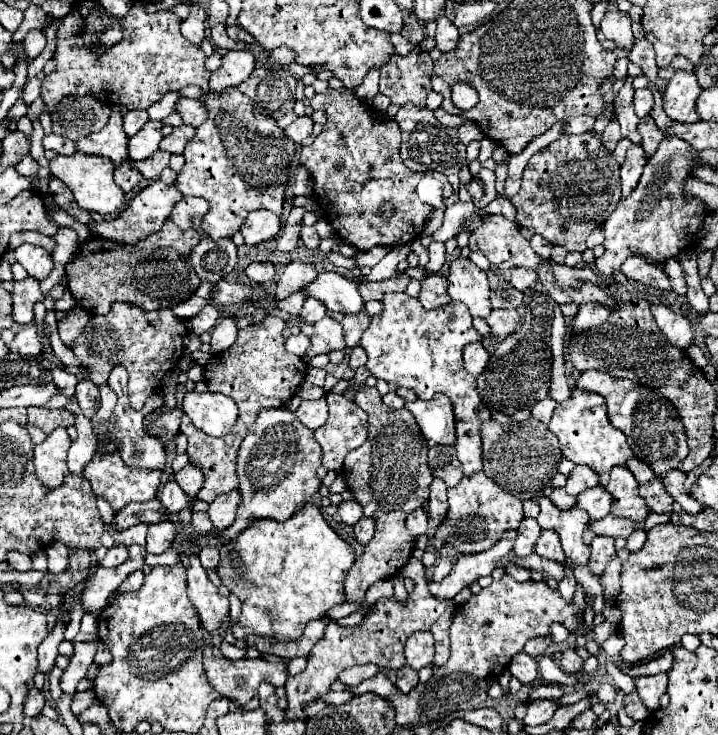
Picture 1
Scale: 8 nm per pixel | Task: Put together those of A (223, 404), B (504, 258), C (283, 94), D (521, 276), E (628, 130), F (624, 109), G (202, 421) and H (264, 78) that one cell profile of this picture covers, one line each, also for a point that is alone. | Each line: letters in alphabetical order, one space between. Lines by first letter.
A G
B
C H
D
E F

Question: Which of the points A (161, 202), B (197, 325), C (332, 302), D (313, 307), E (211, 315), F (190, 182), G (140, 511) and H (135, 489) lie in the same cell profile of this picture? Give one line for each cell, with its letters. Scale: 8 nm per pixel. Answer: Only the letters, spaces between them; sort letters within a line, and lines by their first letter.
A
B E
C
D
F
G
H

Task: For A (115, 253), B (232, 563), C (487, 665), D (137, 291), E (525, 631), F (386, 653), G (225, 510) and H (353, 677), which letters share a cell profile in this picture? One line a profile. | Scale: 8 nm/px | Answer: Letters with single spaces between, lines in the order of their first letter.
A D
B
C E
F
G
H

